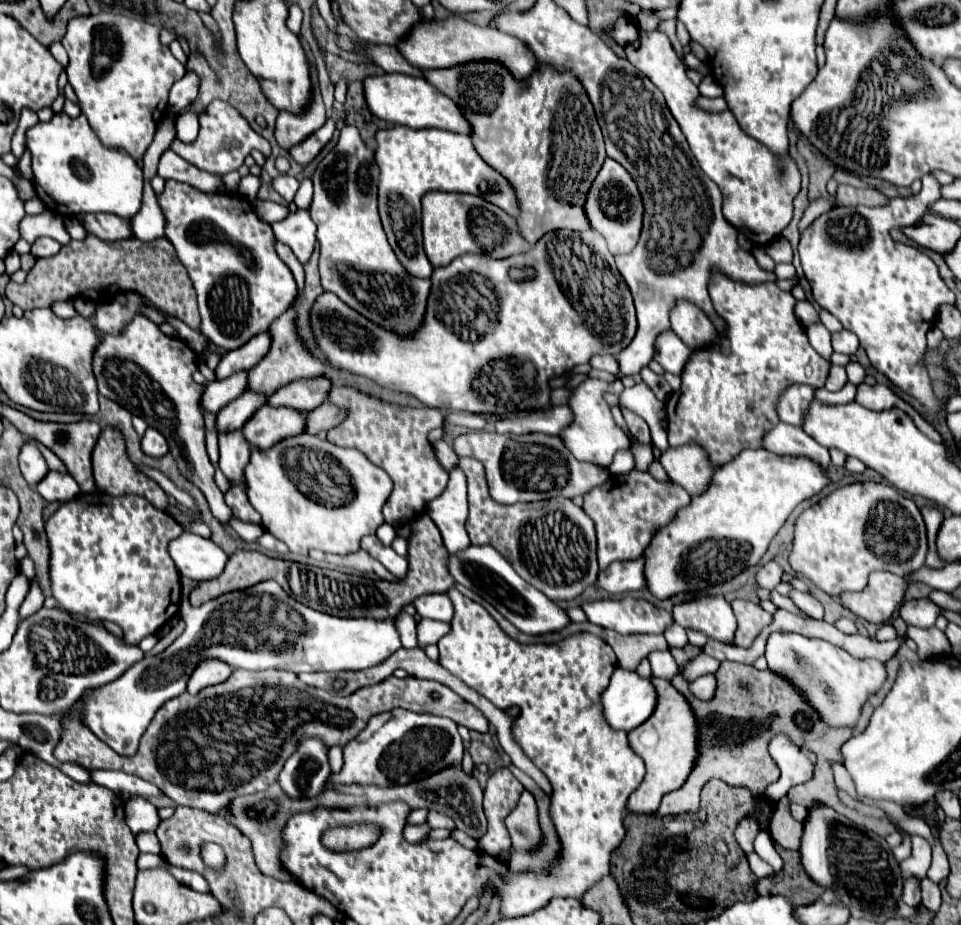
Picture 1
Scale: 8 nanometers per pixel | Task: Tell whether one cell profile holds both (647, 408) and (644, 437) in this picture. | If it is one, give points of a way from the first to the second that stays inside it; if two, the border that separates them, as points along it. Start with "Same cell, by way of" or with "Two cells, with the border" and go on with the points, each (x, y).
Two cells, with the border (622, 410), (632, 411), (645, 419), (651, 430), (652, 443)

